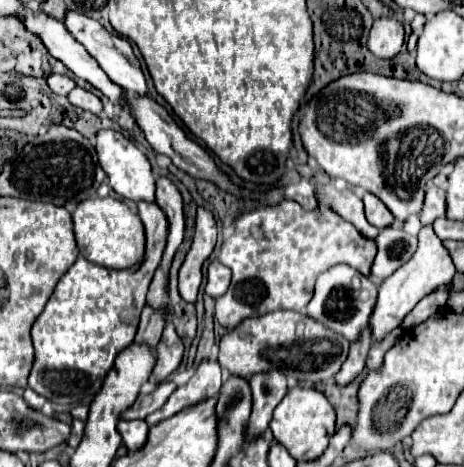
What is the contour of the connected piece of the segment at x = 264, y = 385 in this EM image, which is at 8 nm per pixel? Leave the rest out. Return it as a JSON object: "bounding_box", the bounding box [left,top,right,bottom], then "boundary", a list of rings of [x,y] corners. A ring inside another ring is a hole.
{"bounding_box":[248,372,288,440],"boundary":[[[260,372],[250,378],[250,386],[252,386],[254,404],[248,424],[248,440],[268,428],[276,404],[288,392],[288,382],[282,372]]]}

